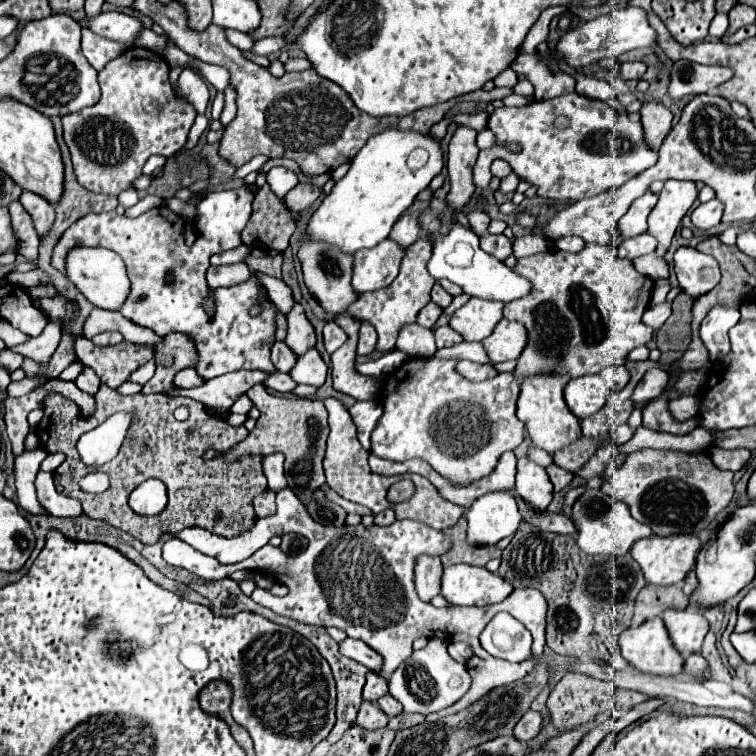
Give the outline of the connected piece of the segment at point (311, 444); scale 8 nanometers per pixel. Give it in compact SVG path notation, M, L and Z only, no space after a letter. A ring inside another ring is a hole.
M255 384L247 392L251 402L259 408L261 416L257 420L255 430L233 450L223 454L229 462L241 458L241 456L259 455L266 456L283 452L285 454L285 474L287 482L295 492L303 498L309 498L311 488L325 484L325 472L323 472L323 456L325 456L325 440L329 436L329 424L327 424L327 410L321 400L309 400L309 398L277 398L267 394L263 384Z

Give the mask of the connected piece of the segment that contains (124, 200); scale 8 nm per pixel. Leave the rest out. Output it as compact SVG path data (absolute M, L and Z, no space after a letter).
M129 188L129 190L123 190L119 194L119 204L125 206L125 208L131 208L133 204L139 202L139 196L137 196L137 190L135 188Z

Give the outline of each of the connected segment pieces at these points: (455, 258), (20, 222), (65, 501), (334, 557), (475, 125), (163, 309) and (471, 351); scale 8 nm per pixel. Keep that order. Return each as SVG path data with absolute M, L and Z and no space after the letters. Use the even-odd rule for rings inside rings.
M423 210L419 214L419 226L421 226L421 238L427 238L433 246L433 256L427 262L427 270L435 280L451 280L463 288L469 296L479 296L485 300L501 300L511 302L519 296L527 296L531 292L529 280L515 274L511 268L507 268L503 262L495 260L491 254L483 252L479 248L479 236L463 226L461 222L451 222L451 228L447 234L441 234L441 218L431 210Z
M13 200L9 204L9 212L11 212L11 222L15 228L15 234L23 240L23 248L19 250L19 254L23 254L27 260L37 260L37 248L39 248L39 234L33 226L31 214L19 204L19 200Z
M39 472L35 480L37 488L37 500L39 504L53 516L79 516L81 504L75 498L63 496L53 486L53 474L51 472Z
M283 492L287 496L287 504L291 508L303 508L303 536L309 540L307 550L297 556L286 555L279 547L265 544L259 548L253 556L249 556L243 562L237 564L221 564L211 556L205 556L197 552L193 546L185 544L179 538L169 538L163 544L163 558L167 564L185 568L199 578L205 580L223 580L231 576L237 570L259 570L267 576L275 578L281 584L289 586L287 596L267 596L263 590L253 592L253 600L261 606L271 608L273 612L299 620L303 624L315 624L315 626L337 626L347 632L351 638L359 638L365 644L369 644L373 650L377 650L383 656L383 668L379 670L381 676L391 676L395 668L413 652L413 640L419 636L425 638L443 638L449 642L467 642L473 648L473 656L466 663L469 674L473 678L473 684L469 692L457 700L453 706L433 712L427 716L427 720L437 720L447 714L459 712L485 696L489 690L507 686L511 682L517 682L531 674L539 660L543 658L545 648L545 612L547 612L547 600L537 588L513 588L513 592L499 604L493 606L481 606L481 608L433 608L431 604L425 604L413 584L413 564L417 554L441 554L445 548L449 548L449 538L443 532L433 532L429 526L417 522L417 520L395 520L391 526L371 526L363 528L333 528L317 524L309 512L307 506L297 498L295 492ZM497 612L509 612L519 622L523 622L531 634L533 634L533 656L511 664L507 660L491 656L487 650L483 650L479 642L479 634L487 626L487 622Z
M477 111L472 114L459 114L459 116L455 116L453 120L455 120L458 125L466 125L476 131L481 131L487 127L488 116L488 113L485 111Z
M247 186L245 188L235 188L235 190L211 192L211 196L207 196L207 200L202 200L196 206L197 216L195 218L195 225L200 236L197 236L197 240L195 240L197 244L193 244L193 246L187 246L185 240L183 240L183 220L181 220L181 216L177 216L173 212L169 212L169 216L165 216L167 208L153 208L153 210L141 214L135 220L129 220L127 216L119 216L117 212L101 212L101 214L91 212L91 214L85 214L83 218L79 218L77 222L73 222L63 232L63 236L59 238L59 242L53 248L51 264L57 270L61 270L63 268L65 248L73 248L75 244L109 248L109 250L117 252L123 258L123 262L127 266L127 276L131 280L131 292L129 292L125 304L121 306L121 314L125 318L133 320L135 324L153 328L161 336L171 334L171 332L185 332L191 338L195 338L199 354L201 354L201 360L195 366L197 372L199 372L199 376L203 376L205 380L211 380L215 376L221 376L221 374L227 374L227 372L235 372L235 370L241 370L241 368L247 368L247 370L265 370L265 356L267 356L265 350L269 350L271 344L275 342L275 338L273 338L273 332L275 332L273 312L277 308L275 308L273 302L263 302L263 306L265 306L263 314L259 314L257 318L249 316L249 308L259 300L259 288L261 288L261 284L259 284L259 280L255 274L245 284L213 290L213 304L215 304L213 316L209 316L207 310L205 310L205 306L203 306L205 294L199 294L199 290L197 290L197 288L209 288L207 280L205 280L205 272L209 268L209 258L217 254L217 252L221 252L221 250L235 248L235 246L241 244L239 236L241 236L243 226L251 218L251 202L253 202L253 190L247 188ZM167 272L175 274L175 282L173 284L165 284L163 278L165 278Z
M459 342L451 348L441 348L435 352L437 358L469 358L473 362L489 362L481 342Z

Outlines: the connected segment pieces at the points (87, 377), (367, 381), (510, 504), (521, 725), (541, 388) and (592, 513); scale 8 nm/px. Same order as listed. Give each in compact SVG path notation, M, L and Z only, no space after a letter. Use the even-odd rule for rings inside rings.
M89 368L85 370L85 372L81 372L79 374L79 378L75 380L75 384L83 390L83 392L87 392L87 394L95 394L95 388L99 388L99 384L101 384L101 380L99 380L99 376L95 374L95 372L89 372Z
M339 316L335 320L347 334L347 342L331 354L333 388L353 396L355 400L373 400L381 394L381 382L373 376L363 376L355 370L355 354L359 340L359 320L353 316Z
M489 492L477 498L465 512L467 542L471 546L493 546L513 536L521 522L517 502L507 492Z
M525 712L523 718L517 722L515 730L513 730L513 736L519 740L519 742L529 742L533 740L541 730L541 714L539 712Z
M531 376L521 382L521 396L517 400L517 418L525 424L525 430L533 446L555 454L565 446L571 446L581 438L581 424L577 416L567 408L563 390L569 376Z
M587 488L573 504L571 520L577 528L577 546L587 554L609 554L609 556L621 556L627 554L631 544L639 538L651 536L651 528L647 524L637 522L631 514L627 504L613 500L607 496L601 488Z

